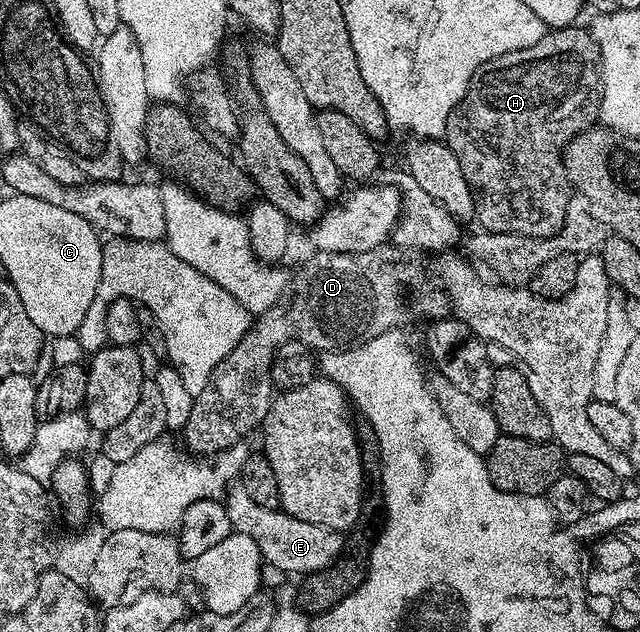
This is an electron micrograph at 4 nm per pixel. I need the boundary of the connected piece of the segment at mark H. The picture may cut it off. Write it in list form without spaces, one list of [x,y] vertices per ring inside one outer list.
[[[569,26],[545,31],[544,36],[538,42],[534,42],[534,46],[526,46],[526,50],[514,50],[510,54],[502,54],[498,58],[483,64],[474,74],[462,102],[458,102],[458,106],[454,106],[450,118],[446,118],[443,139],[446,141],[448,149],[454,154],[454,158],[458,158],[458,166],[462,166],[462,174],[472,191],[474,216],[475,219],[480,219],[481,225],[479,227],[483,231],[528,235],[530,238],[546,239],[548,236],[555,235],[563,226],[567,204],[573,199],[574,192],[568,182],[562,155],[565,145],[564,136],[568,136],[568,128],[560,128],[560,120],[564,120],[564,116],[568,116],[568,112],[572,112],[572,108],[591,101],[601,87],[600,51],[594,42],[591,31],[587,27],[580,27]]]

